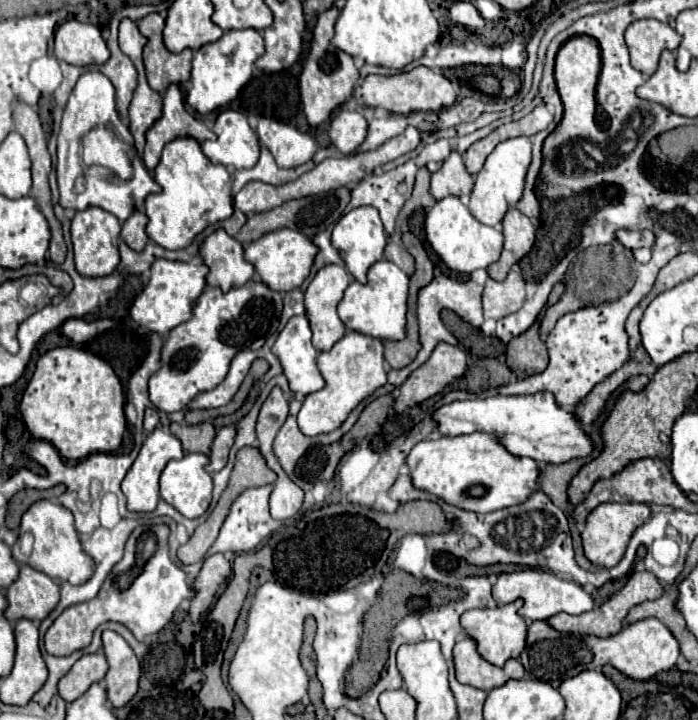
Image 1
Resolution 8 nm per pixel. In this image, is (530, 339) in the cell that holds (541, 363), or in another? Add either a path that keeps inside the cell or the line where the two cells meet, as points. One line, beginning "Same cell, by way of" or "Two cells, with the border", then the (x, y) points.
Same cell, by way of (530, 354)

